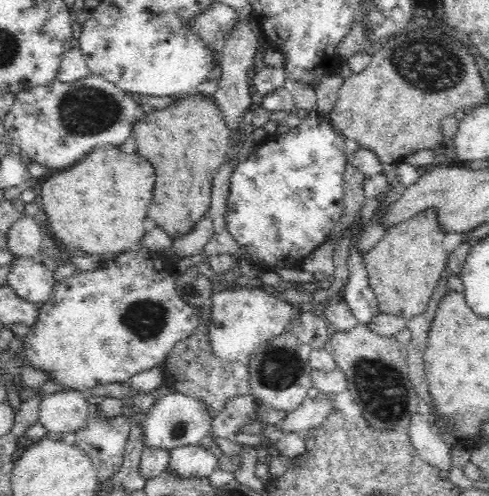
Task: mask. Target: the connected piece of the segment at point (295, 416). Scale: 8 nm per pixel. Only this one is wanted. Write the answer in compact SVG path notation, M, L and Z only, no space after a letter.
M323 394L314 399L306 397L298 408L287 413L286 418L278 423L277 427L282 432L296 432L303 435L319 427L334 408L334 403L328 398L323 398Z

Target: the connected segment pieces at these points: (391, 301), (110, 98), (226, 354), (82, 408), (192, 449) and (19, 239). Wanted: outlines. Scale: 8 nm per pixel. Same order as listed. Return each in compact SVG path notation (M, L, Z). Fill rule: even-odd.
M428 208L386 230L384 236L363 254L368 282L376 295L380 313L402 316L409 321L426 312L448 260L448 252L442 244L445 236L436 209Z
M89 74L83 80L64 83L54 80L48 85L36 86L15 95L10 112L6 116L1 133L16 150L22 150L32 162L48 167L51 172L66 169L83 160L95 149L118 147L133 135L133 129L145 116L144 108L132 99L130 93L117 88L101 76Z
M254 283L252 286L239 286L210 294L212 318L208 326L212 353L225 364L246 362L249 356L263 343L282 334L296 315L302 313L290 302L280 298L274 291Z
M62 390L42 398L39 421L52 436L58 437L82 428L88 413L88 401L80 391Z
M198 444L170 449L169 469L182 478L208 478L218 468L218 459Z
M24 214L7 233L6 250L13 254L13 258L39 258L42 236L41 219Z

